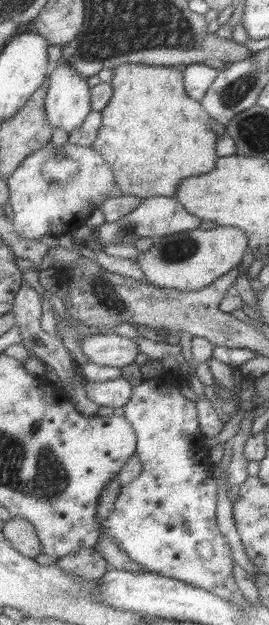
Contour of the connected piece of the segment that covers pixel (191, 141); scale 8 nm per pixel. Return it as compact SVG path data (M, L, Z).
M124 63L114 67L114 96L102 111L103 126L93 144L114 168L119 193L140 199L174 197L182 179L217 167L215 144L226 127L219 125L188 96L184 74L174 66Z

